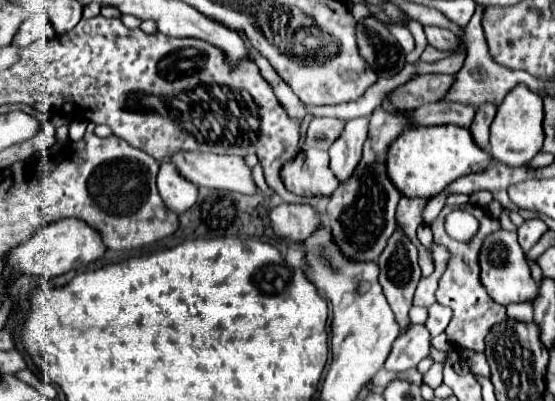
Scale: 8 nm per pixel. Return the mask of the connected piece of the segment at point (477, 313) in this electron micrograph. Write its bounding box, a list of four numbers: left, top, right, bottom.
[431,205,507,353]

